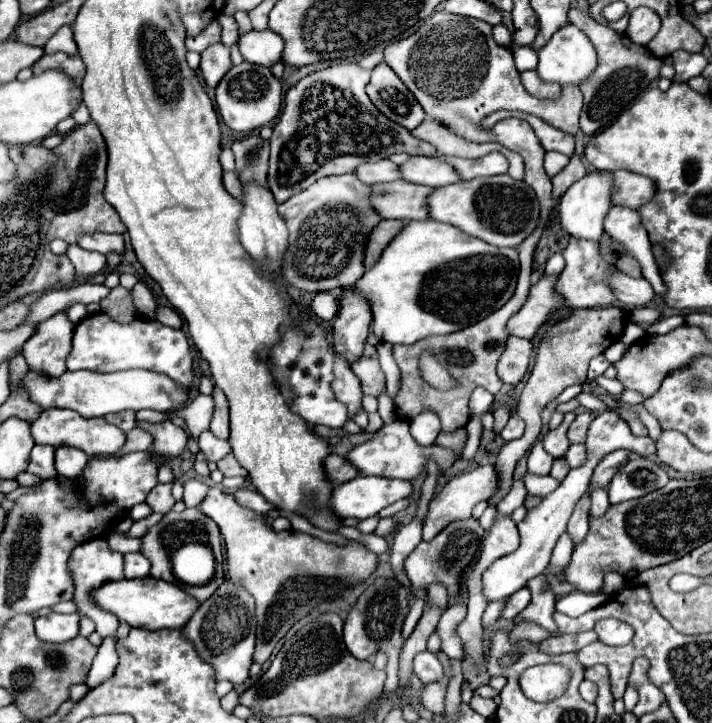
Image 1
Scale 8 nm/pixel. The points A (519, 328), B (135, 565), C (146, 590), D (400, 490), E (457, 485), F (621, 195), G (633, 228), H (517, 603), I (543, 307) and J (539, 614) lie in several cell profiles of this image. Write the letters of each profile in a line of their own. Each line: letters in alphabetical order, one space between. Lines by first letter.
A I
B
C
D
E
F
G
H
J

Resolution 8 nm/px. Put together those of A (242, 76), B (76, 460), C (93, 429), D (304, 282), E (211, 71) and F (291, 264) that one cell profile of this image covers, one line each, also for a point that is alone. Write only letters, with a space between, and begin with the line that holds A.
A
B
C
D F
E

